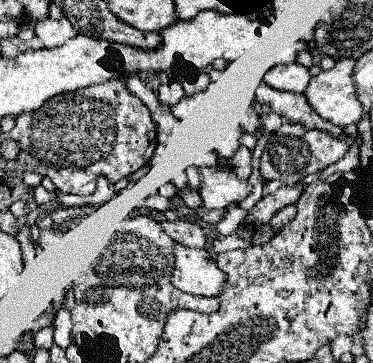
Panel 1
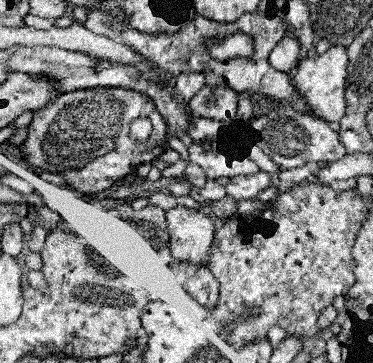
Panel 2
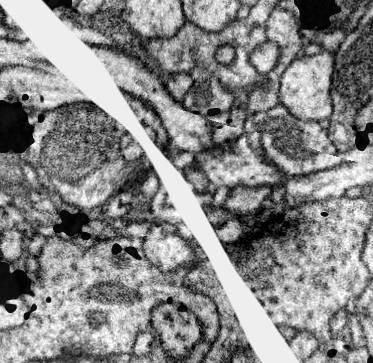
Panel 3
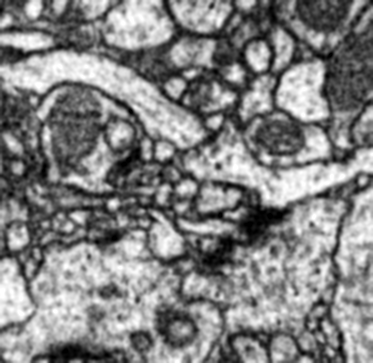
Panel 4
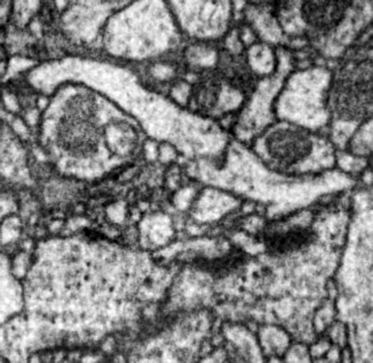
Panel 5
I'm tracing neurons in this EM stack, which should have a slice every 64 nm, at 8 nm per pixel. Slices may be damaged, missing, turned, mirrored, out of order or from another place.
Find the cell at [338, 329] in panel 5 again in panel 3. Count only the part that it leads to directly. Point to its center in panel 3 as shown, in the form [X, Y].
[358, 340]

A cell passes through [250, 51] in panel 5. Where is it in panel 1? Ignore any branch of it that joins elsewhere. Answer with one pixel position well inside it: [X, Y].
[296, 78]

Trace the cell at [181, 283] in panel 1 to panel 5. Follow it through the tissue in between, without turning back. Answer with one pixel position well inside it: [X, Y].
[156, 231]

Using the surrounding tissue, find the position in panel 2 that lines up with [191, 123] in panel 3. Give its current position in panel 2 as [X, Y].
[184, 116]

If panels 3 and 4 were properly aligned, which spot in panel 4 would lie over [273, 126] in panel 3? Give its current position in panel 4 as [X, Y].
[273, 127]

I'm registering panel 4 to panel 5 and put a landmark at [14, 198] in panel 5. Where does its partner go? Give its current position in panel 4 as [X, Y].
[19, 203]

